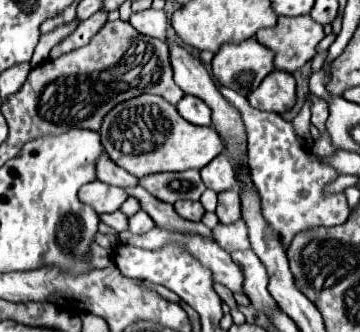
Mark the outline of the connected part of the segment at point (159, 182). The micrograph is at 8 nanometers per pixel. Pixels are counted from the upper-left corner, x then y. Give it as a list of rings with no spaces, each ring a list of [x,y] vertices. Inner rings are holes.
[[[199,170],[151,174],[141,178],[139,184],[155,198],[169,204],[175,204],[177,200],[199,200],[205,192],[205,184],[199,176]]]

